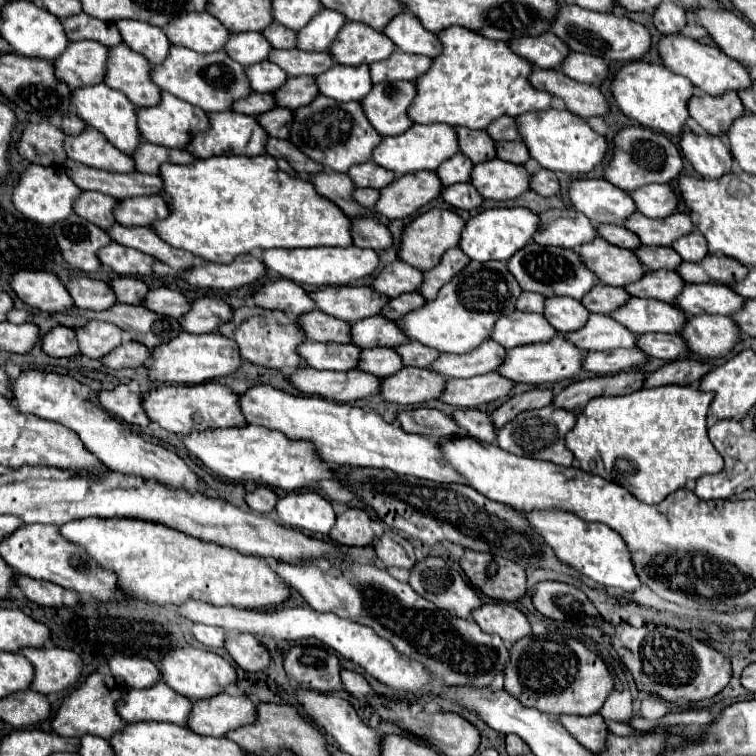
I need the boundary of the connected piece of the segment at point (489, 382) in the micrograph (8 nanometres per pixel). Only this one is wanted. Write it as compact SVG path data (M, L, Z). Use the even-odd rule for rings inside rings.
M497 371L469 377L469 379L449 379L441 401L455 407L479 407L509 395L515 381L499 375Z

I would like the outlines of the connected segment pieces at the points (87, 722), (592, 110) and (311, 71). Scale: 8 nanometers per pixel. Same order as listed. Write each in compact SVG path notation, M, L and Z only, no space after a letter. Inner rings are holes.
M91 673L81 687L77 687L59 707L53 719L53 731L63 737L83 737L97 735L103 739L111 739L117 731L125 729L125 721L117 713L117 701L121 701L125 689L117 685L111 673Z
M535 69L529 79L537 89L561 97L567 109L583 119L603 117L609 113L609 101L601 89L587 83L577 83L559 69Z
M275 49L269 55L269 61L277 63L289 77L297 77L297 75L317 77L319 73L325 73L335 65L335 59L331 53L301 51L301 49L287 49L287 51Z

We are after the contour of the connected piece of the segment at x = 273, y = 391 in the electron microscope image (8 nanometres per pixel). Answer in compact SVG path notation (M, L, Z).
M255 385L239 395L239 407L249 425L261 425L285 433L291 441L313 443L319 459L331 465L377 467L389 469L399 475L423 477L443 483L465 483L455 469L443 461L441 451L433 439L405 433L401 427L385 423L375 411L365 411L347 403L329 401L323 397L291 395L273 385Z

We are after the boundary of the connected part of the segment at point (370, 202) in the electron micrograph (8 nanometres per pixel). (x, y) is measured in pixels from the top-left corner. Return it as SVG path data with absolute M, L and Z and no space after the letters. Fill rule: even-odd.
M355 189L355 199L363 205L363 207L373 207L379 201L379 191L377 189Z

